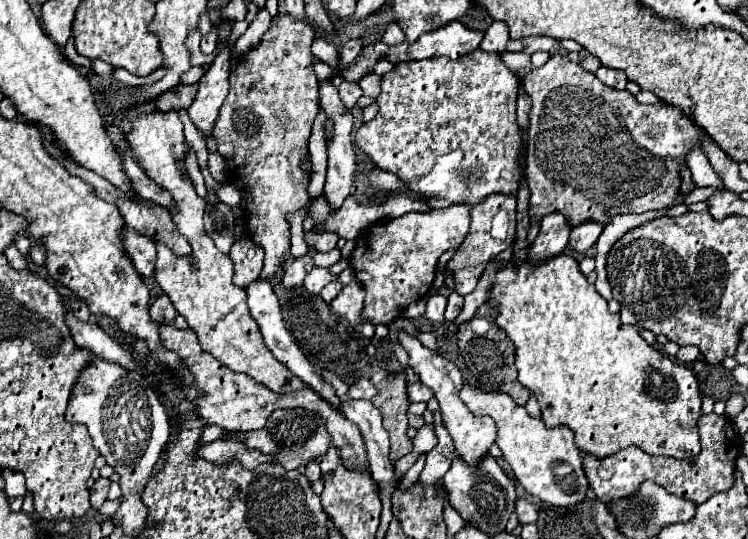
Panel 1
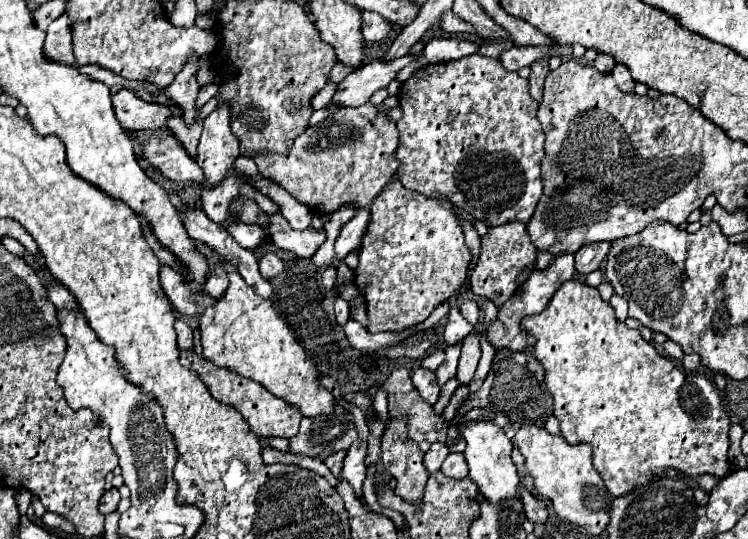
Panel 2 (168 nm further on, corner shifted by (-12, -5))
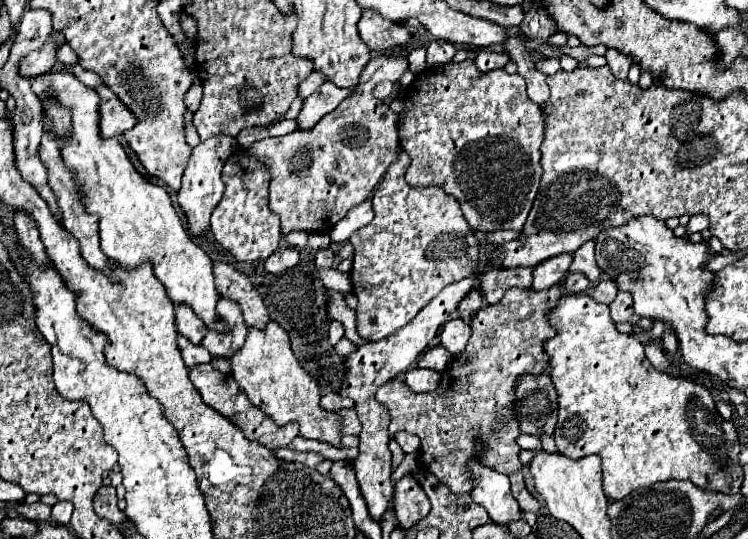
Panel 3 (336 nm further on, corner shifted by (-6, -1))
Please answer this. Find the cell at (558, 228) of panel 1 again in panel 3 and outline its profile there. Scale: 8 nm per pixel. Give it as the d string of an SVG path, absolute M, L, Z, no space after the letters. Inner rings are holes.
M554 284L548 290L540 290L536 292L534 288L510 288L506 290L506 296L492 306L484 306L482 310L476 312L476 316L472 318L472 336L464 348L464 352L460 356L456 356L452 360L450 366L446 366L446 370L442 372L442 382L440 386L430 393L412 392L405 382L393 379L386 384L382 384L376 392L376 400L382 402L390 414L390 434L396 432L410 432L416 434L422 440L420 452L418 452L418 460L420 466L428 472L432 472L438 480L442 480L454 494L464 494L470 492L472 482L470 482L470 472L466 468L466 460L472 454L474 448L474 438L478 436L484 444L486 444L486 454L482 458L482 462L486 466L496 468L498 472L506 474L512 482L512 494L516 496L520 510L522 512L538 512L540 504L538 500L526 490L524 486L524 478L522 478L522 464L518 460L518 452L520 446L516 444L516 436L520 434L518 422L512 414L512 404L514 404L514 384L518 380L518 376L522 374L538 374L548 366L548 356L544 356L544 338L554 336L554 328L548 324L546 312L550 308L554 308L554 304L558 302L558 298L562 296L562 286Z

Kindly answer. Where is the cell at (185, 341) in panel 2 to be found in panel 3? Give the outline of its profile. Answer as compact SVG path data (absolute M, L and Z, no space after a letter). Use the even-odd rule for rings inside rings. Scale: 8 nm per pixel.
M178 334L176 340L178 340L178 348L180 348L182 358L184 358L188 368L192 368L196 364L202 364L202 362L210 362L210 354L204 348L200 348L200 346L190 344L190 340L186 340L186 336Z

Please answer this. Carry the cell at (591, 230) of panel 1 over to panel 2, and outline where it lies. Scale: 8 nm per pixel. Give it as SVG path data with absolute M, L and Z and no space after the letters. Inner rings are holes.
M600 242L600 244L586 244L584 248L580 248L580 252L576 252L576 270L580 274L590 274L598 268L602 268L602 262L606 258L610 250L608 242Z

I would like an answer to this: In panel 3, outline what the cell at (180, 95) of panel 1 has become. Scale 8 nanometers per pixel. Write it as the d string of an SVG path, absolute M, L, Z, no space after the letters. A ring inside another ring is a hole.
M98 86L96 90L102 98L100 100L100 132L102 132L102 136L112 138L112 136L124 134L126 130L134 128L136 114L130 114L126 104L122 104L122 100L118 100L118 96L114 96L114 92L110 92L110 88Z

